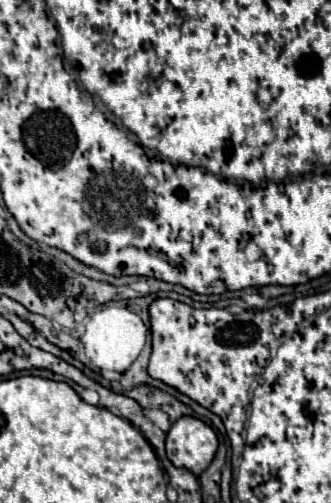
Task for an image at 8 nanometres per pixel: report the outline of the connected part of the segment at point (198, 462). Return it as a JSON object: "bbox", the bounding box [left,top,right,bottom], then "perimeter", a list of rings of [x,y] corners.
{"bbox":[166,415,218,475],"perimeter":[[[184,415],[176,423],[172,423],[170,431],[166,433],[166,455],[176,467],[186,467],[194,475],[200,475],[214,459],[214,453],[218,449],[218,437],[202,419]]]}

